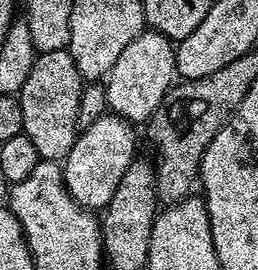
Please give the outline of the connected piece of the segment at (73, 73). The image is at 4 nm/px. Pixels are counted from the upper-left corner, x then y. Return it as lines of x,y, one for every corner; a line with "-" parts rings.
67,48
53,50
52,52
40,52
33,62
33,70
29,70
29,78
25,78
25,86
17,94
21,102
21,115
24,116
23,135
33,142
40,160
54,160
62,162
66,160
69,150
73,150
73,142
80,134
79,127
79,103
85,87
85,81
79,75
77,62
71,57

